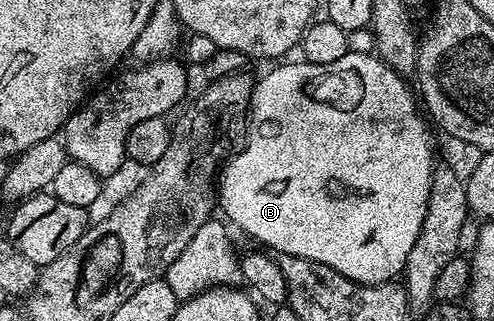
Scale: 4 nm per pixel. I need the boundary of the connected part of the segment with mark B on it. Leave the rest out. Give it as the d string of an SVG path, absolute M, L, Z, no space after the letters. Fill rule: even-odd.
M349 50L348 55L334 61L334 65L314 65L303 61L283 63L276 65L281 65L281 67L276 67L273 71L266 72L261 79L255 80L252 88L247 136L239 150L223 164L222 174L218 179L219 210L222 209L228 214L227 222L233 228L235 228L234 226L241 227L250 238L265 243L265 245L260 245L265 248L272 247L268 249L273 252L281 251L310 261L318 261L361 285L387 283L395 280L403 272L406 257L410 257L410 249L414 249L414 241L418 241L418 233L422 229L422 221L426 217L426 205L430 201L430 185L434 170L432 135L428 132L429 124L426 122L425 116L418 110L418 99L413 88L411 91L404 84L407 83L405 76L390 69L372 53ZM315 91L325 91L326 94L332 95L332 103L327 103L326 100L312 95Z

